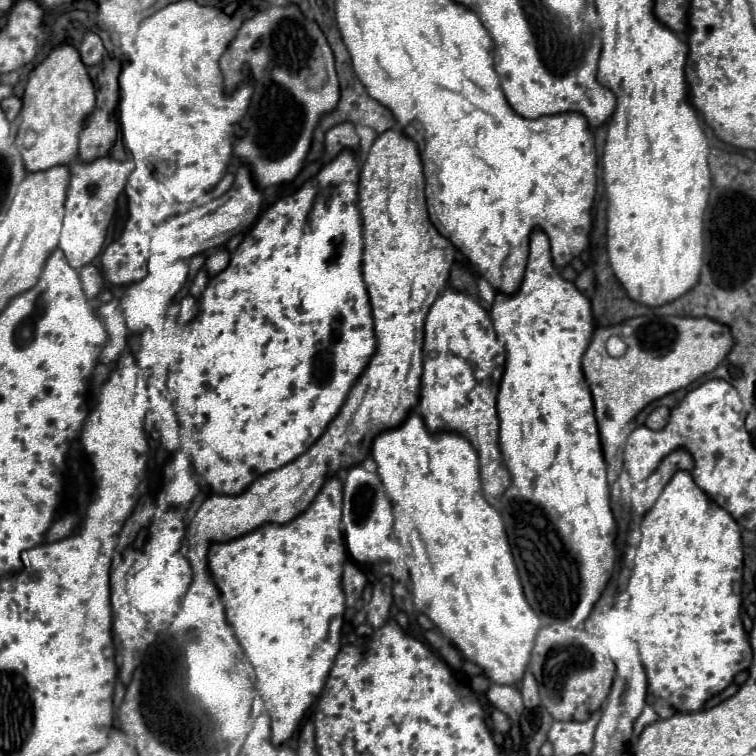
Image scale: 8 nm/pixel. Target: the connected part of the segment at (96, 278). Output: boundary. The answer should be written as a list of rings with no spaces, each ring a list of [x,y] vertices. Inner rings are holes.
[[[87,264],[87,266],[83,266],[83,268],[79,270],[79,278],[81,278],[81,282],[83,282],[83,290],[85,290],[87,298],[91,298],[91,300],[97,298],[97,294],[99,294],[101,288],[103,288],[103,276],[101,276],[99,268],[93,266],[93,264]]]

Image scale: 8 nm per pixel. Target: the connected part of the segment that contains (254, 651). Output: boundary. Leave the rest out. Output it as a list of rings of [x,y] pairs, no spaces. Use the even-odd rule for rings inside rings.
[[[337,476],[329,478],[327,484],[323,486],[323,490],[317,494],[315,502],[303,512],[299,514],[295,520],[291,520],[289,524],[265,524],[241,538],[229,540],[229,542],[217,542],[211,544],[209,548],[209,570],[211,570],[211,578],[217,584],[217,588],[221,590],[221,598],[225,602],[225,612],[227,612],[227,620],[229,624],[233,624],[235,634],[245,650],[245,656],[249,658],[249,662],[253,664],[255,672],[257,672],[257,686],[259,686],[259,694],[263,698],[265,710],[271,716],[271,742],[275,746],[281,746],[285,742],[289,742],[289,738],[295,734],[295,730],[299,728],[305,712],[313,706],[313,702],[317,700],[317,696],[321,694],[325,680],[329,676],[329,670],[333,666],[333,660],[341,648],[341,628],[343,628],[343,612],[345,612],[345,594],[341,588],[341,574],[343,574],[343,562],[347,558],[347,550],[343,544],[343,532],[341,532],[341,494],[343,494],[343,486],[339,482]]]

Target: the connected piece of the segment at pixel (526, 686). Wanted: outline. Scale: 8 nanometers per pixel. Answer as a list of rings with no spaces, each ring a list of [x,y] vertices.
[[[531,672],[525,674],[521,680],[521,694],[523,694],[523,704],[527,710],[535,710],[539,706],[539,692],[537,692],[537,682]]]

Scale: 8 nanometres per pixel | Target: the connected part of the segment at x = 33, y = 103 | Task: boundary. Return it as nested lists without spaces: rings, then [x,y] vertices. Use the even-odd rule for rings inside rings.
[[[65,40],[53,48],[49,56],[31,70],[21,110],[21,126],[17,134],[17,148],[23,156],[25,168],[31,172],[47,170],[57,164],[71,164],[77,156],[79,130],[83,118],[95,108],[95,86],[87,74],[79,50]],[[29,136],[29,140],[25,140]]]

